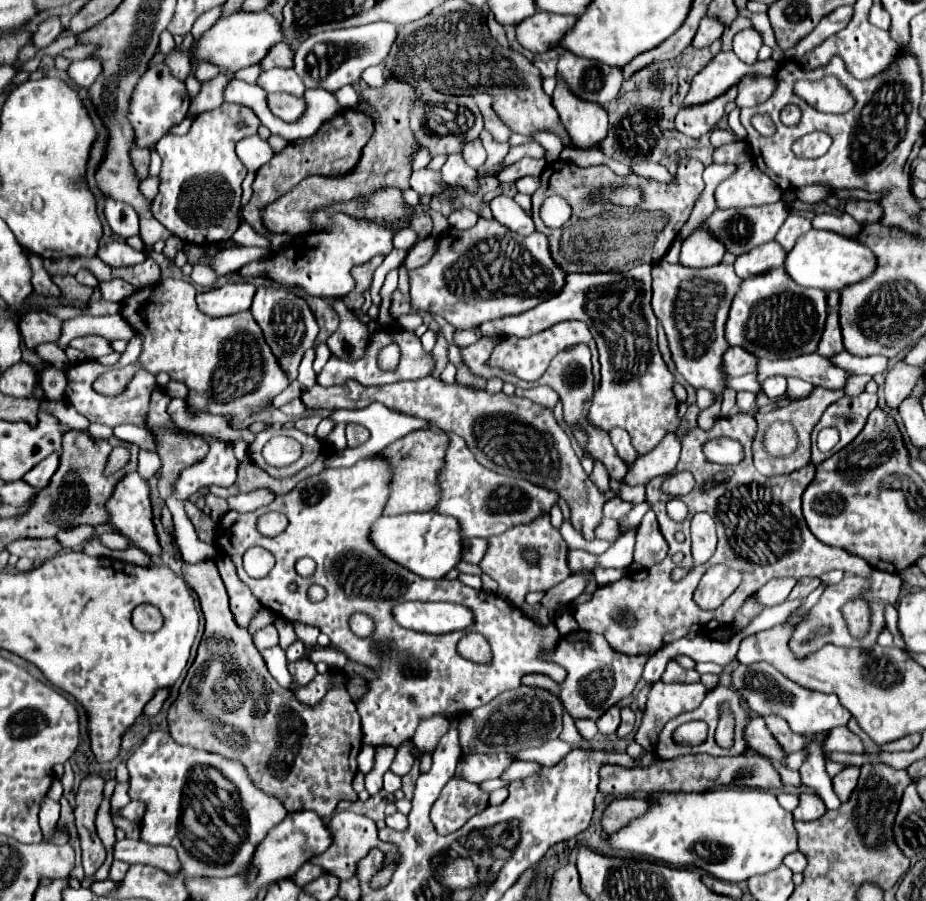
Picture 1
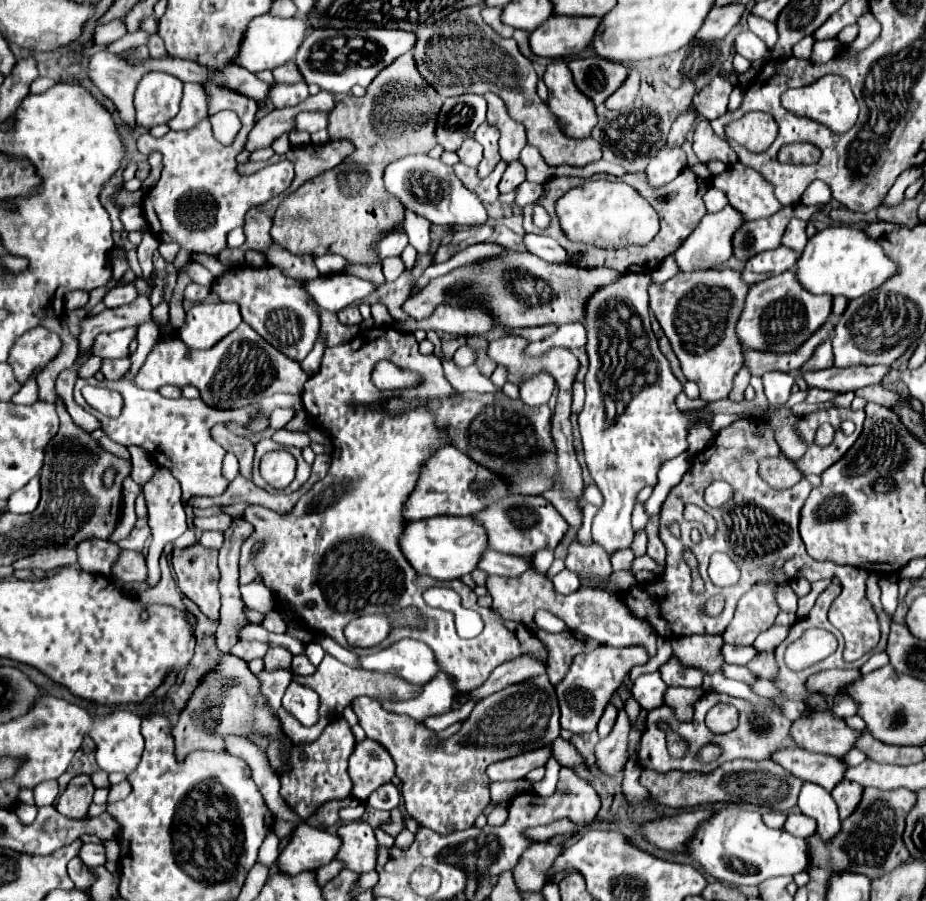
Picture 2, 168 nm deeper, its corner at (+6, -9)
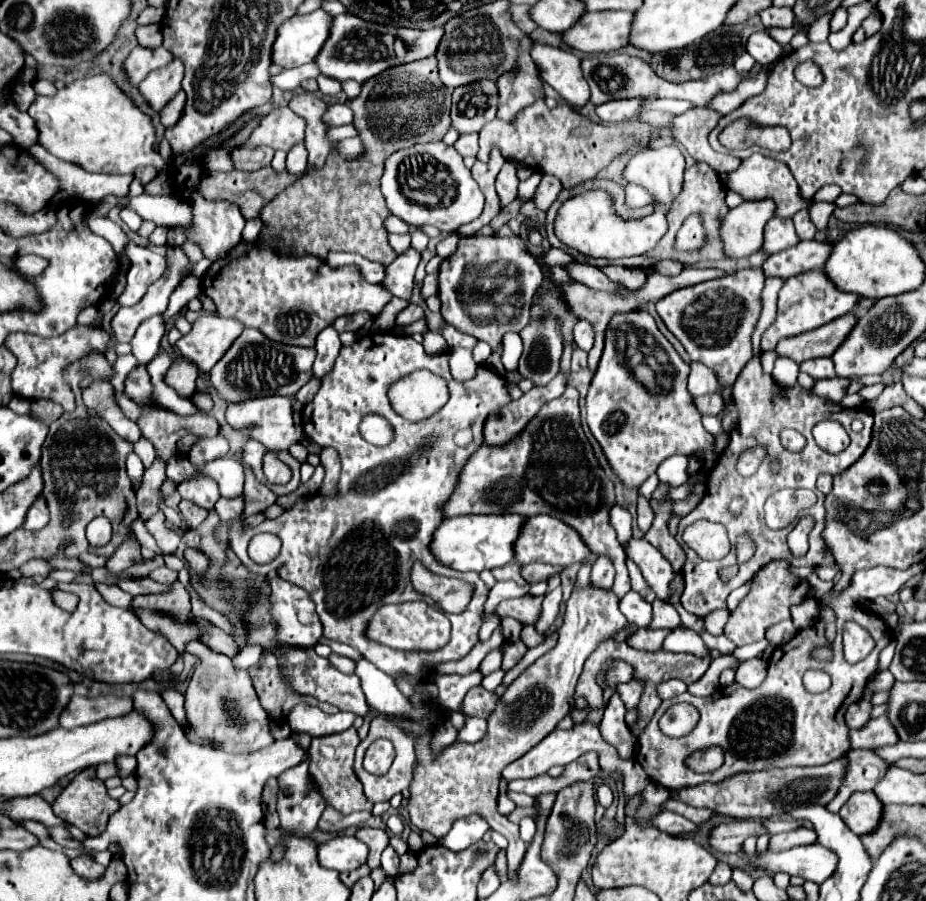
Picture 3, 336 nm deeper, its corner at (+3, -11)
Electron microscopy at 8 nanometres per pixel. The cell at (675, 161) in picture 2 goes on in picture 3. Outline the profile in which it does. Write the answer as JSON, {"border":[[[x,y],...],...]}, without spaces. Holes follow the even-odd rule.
{"border":[[[627,183],[625,193],[627,193],[627,203],[631,207],[642,207],[653,202],[652,195],[635,183]]]}

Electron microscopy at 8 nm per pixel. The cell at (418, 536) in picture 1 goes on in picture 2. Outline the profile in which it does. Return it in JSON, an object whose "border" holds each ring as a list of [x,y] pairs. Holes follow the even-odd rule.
{"border":[[[438,515],[432,519],[408,523],[406,531],[400,537],[400,547],[410,565],[420,575],[430,575],[438,581],[448,581],[478,569],[478,559],[482,559],[488,543],[486,543],[486,529],[482,527],[482,523],[478,523],[478,519]]]}

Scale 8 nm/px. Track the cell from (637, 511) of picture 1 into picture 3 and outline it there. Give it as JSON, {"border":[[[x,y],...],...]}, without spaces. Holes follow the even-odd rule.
{"border":[[[675,455],[665,459],[659,469],[657,469],[657,477],[661,483],[667,483],[671,487],[681,487],[685,485],[687,477],[687,457],[685,455]]]}

